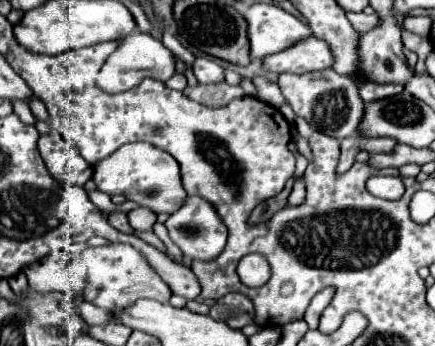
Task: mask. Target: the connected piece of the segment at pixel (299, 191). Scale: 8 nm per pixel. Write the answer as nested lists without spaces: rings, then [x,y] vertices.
[[[299,177],[289,195],[289,205],[299,205],[305,199],[305,177]]]

